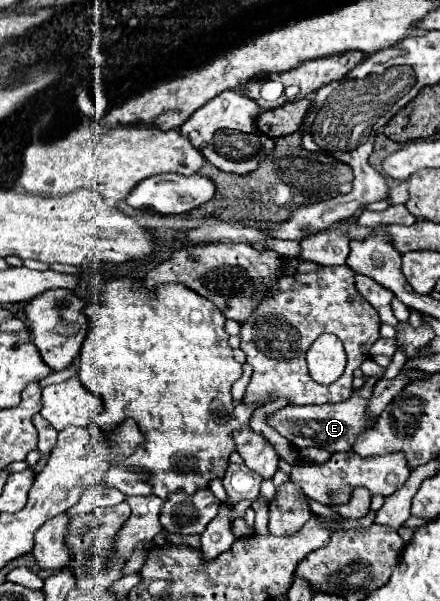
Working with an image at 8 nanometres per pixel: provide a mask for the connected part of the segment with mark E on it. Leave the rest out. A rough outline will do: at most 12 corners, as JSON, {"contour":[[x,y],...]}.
{"contour":[[372,384],[338,404],[284,406],[268,424],[296,448],[352,450],[378,418]]}

